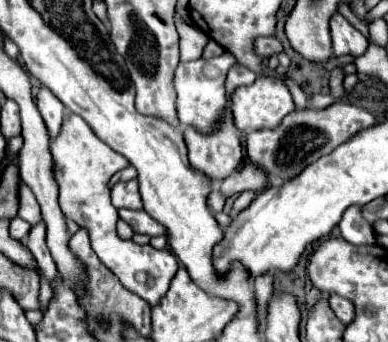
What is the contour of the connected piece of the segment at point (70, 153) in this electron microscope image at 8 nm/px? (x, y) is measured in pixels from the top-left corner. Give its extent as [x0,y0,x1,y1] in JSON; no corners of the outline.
[50,113,178,307]

